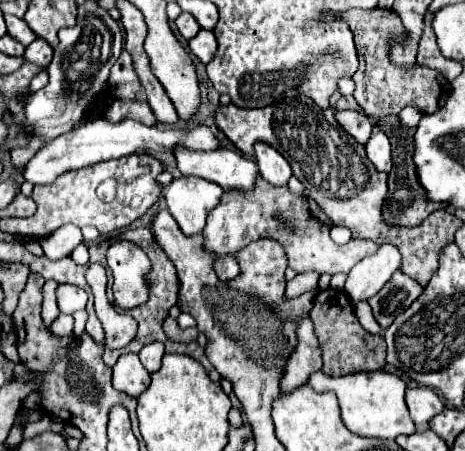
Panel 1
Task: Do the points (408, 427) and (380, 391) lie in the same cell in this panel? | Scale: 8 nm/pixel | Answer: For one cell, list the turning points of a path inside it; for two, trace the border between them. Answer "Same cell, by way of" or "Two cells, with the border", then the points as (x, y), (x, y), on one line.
Same cell, by way of (396, 428), (385, 410)

